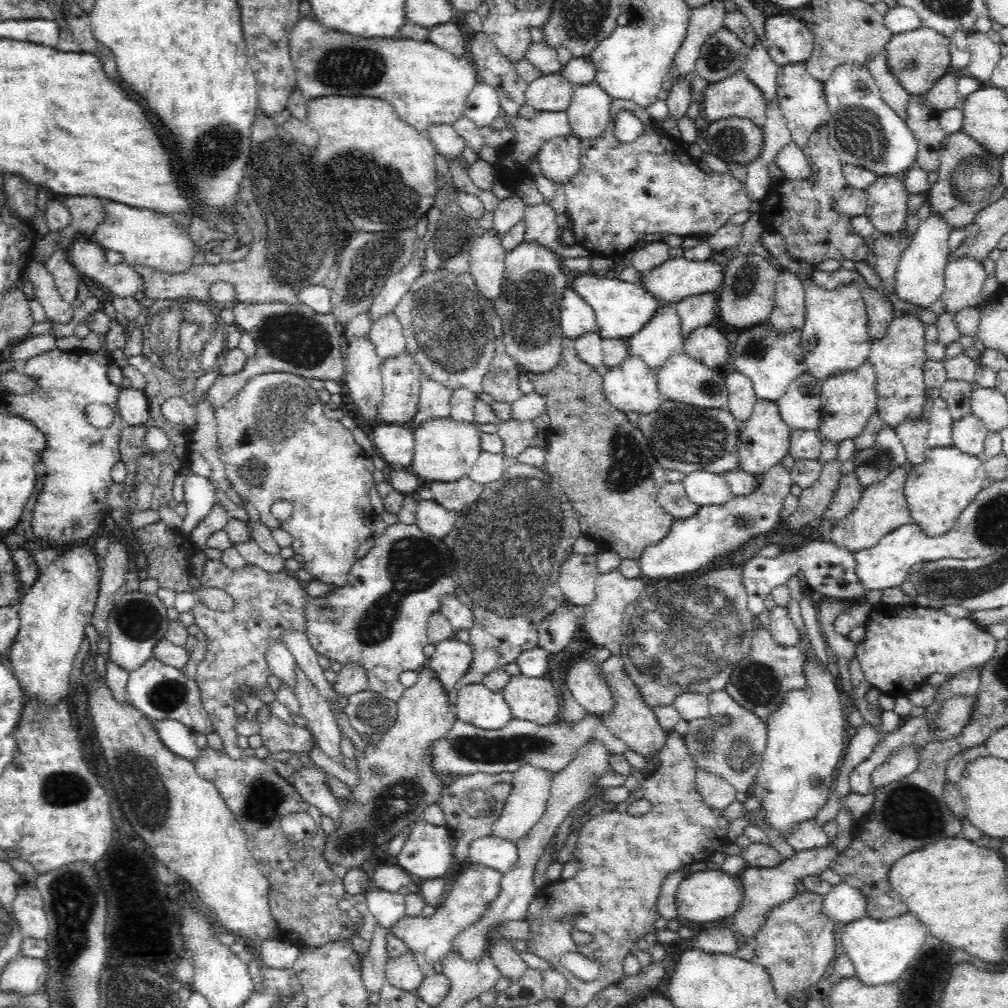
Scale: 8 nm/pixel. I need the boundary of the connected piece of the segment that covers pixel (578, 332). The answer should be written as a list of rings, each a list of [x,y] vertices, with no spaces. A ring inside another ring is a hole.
[[[569,287],[564,292],[560,307],[562,307],[560,327],[565,338],[574,341],[588,334],[599,333],[599,324],[596,321],[594,309],[574,289]]]

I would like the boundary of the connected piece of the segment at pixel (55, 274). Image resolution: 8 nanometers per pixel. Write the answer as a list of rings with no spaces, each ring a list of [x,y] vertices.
[[[59,249],[52,252],[43,263],[45,269],[52,276],[56,290],[62,295],[62,298],[70,304],[74,302],[78,292],[80,275],[69,263],[66,251]]]

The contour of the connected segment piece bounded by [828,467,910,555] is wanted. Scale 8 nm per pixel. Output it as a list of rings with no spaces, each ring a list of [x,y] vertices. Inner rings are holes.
[[[909,468],[893,471],[885,480],[866,487],[860,495],[859,504],[830,532],[828,540],[836,548],[850,554],[872,548],[883,536],[910,522],[910,511],[903,493]]]

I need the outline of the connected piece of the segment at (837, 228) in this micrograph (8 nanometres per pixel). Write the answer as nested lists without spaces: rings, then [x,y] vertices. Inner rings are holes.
[[[827,128],[820,131],[810,138],[808,145],[811,175],[802,180],[771,179],[772,184],[760,200],[758,218],[766,232],[784,238],[786,250],[796,260],[806,260],[814,267],[830,258],[864,261],[870,251],[867,239],[854,230],[850,217],[835,207],[836,199],[846,187],[842,162],[829,144]]]

